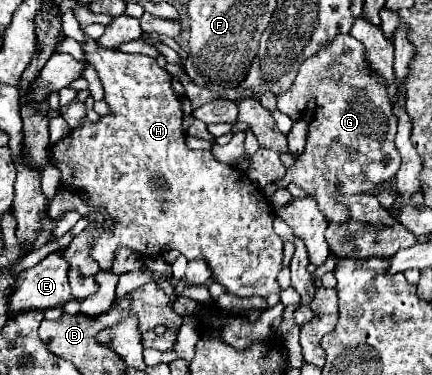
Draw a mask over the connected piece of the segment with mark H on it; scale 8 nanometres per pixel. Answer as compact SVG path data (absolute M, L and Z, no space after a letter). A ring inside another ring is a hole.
M88 35L82 43L82 51L86 61L98 71L106 91L106 101L110 99L108 103L112 113L102 117L98 123L85 118L79 128L70 130L64 139L50 147L50 163L60 171L60 183L64 187L86 193L86 203L90 207L102 207L106 211L86 215L86 231L100 233L90 249L90 255L96 259L100 269L112 267L116 249L120 247L142 257L156 257L158 253L176 249L186 259L206 259L212 279L230 295L268 297L270 293L280 293L276 277L282 269L284 243L280 243L280 237L272 227L272 205L242 169L218 163L210 151L192 151L186 147L182 131L184 97L174 93L172 75L166 69L160 69L148 55L106 49ZM106 215L110 217L108 229L104 227Z

